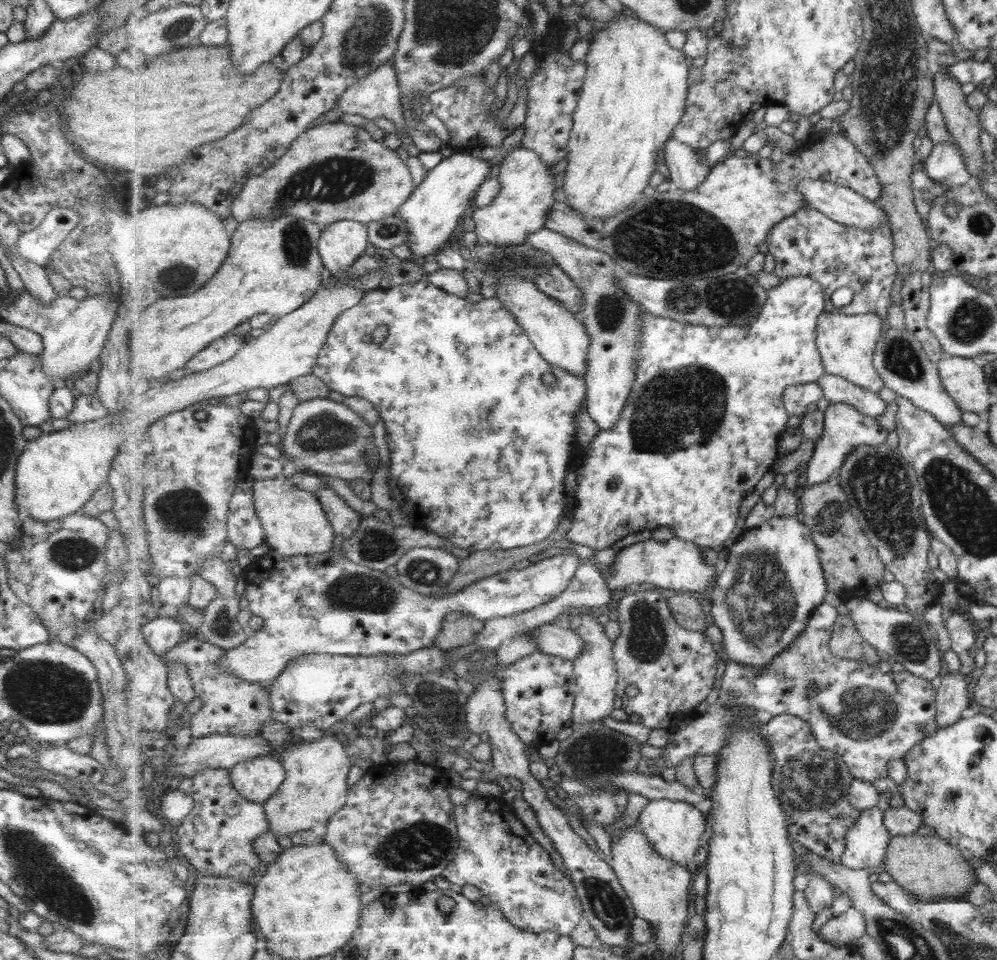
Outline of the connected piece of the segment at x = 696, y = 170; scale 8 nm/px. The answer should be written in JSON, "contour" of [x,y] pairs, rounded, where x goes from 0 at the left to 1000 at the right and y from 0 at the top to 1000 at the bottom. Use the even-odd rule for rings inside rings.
{"contour":[[[677,144],[666,150],[666,171],[670,174],[674,190],[681,197],[697,198],[713,179],[714,173],[703,171],[697,160],[699,156]]]}

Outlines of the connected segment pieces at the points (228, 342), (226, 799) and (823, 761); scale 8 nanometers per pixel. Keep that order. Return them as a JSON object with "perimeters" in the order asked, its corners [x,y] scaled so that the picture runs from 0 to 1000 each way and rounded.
{"perimeters":[[[[234,348],[221,352],[221,354],[210,359],[208,364],[198,368],[189,377],[187,385],[184,389],[198,389],[220,381],[220,379],[232,375],[240,367],[245,357],[246,355],[242,349]]],[[[202,802],[193,811],[193,820],[188,825],[196,832],[194,844],[176,861],[182,889],[200,911],[253,917],[257,923],[267,902],[254,885],[254,878],[271,865],[265,839],[251,834],[237,823],[231,802]]],[[[791,744],[774,746],[764,764],[778,794],[774,819],[788,846],[793,875],[829,897],[844,899],[852,864],[859,859],[865,845],[851,834],[852,821],[859,808],[842,786],[827,782],[819,774],[814,757],[806,749]]]]}

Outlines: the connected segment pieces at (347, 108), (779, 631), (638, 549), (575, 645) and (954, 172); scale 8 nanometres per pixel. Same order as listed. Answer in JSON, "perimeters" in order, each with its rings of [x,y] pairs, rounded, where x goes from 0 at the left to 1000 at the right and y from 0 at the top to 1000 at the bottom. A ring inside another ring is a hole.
{"perimeters":[[[[395,60],[388,64],[388,67],[381,69],[372,77],[365,79],[356,89],[352,89],[341,100],[338,105],[337,115],[343,118],[360,119],[374,126],[377,123],[388,123],[392,125],[397,132],[406,132],[406,123],[404,123],[404,98],[399,82],[399,75],[395,68]]],[[[778,536],[762,549],[749,550],[734,568],[730,569],[729,576],[728,591],[718,602],[712,620],[714,625],[712,641],[715,644],[715,650],[724,656],[726,678],[730,682],[730,685],[741,692],[766,697],[779,682],[785,680],[787,676],[790,676],[799,667],[799,664],[810,653],[810,646],[817,639],[818,633],[826,629],[825,625],[827,625],[830,617],[830,603],[827,600],[826,591],[823,588],[822,572],[816,564],[814,552],[806,544],[801,544],[798,539],[783,539]]],[[[655,560],[636,566],[619,575],[614,594],[606,603],[618,618],[624,618],[629,610],[648,609],[660,615],[687,615],[707,617],[717,600],[717,591],[706,583],[707,571],[698,565],[674,560],[661,565]]],[[[546,650],[532,659],[540,669],[543,679],[562,683],[573,689],[579,688],[585,679],[587,666],[573,653],[563,654],[559,650]]],[[[954,146],[936,151],[933,159],[927,165],[926,172],[932,185],[952,197],[968,192],[974,185]]]]}

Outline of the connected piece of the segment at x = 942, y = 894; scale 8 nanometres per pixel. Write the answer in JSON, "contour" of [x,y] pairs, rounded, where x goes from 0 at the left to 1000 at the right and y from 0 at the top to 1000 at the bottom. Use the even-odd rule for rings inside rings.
{"contour":[[[914,868],[896,870],[890,885],[890,896],[887,906],[894,913],[894,917],[903,920],[910,927],[915,928],[925,938],[963,938],[980,918],[975,902],[969,898],[964,888],[947,874],[936,871],[925,871]]]}

